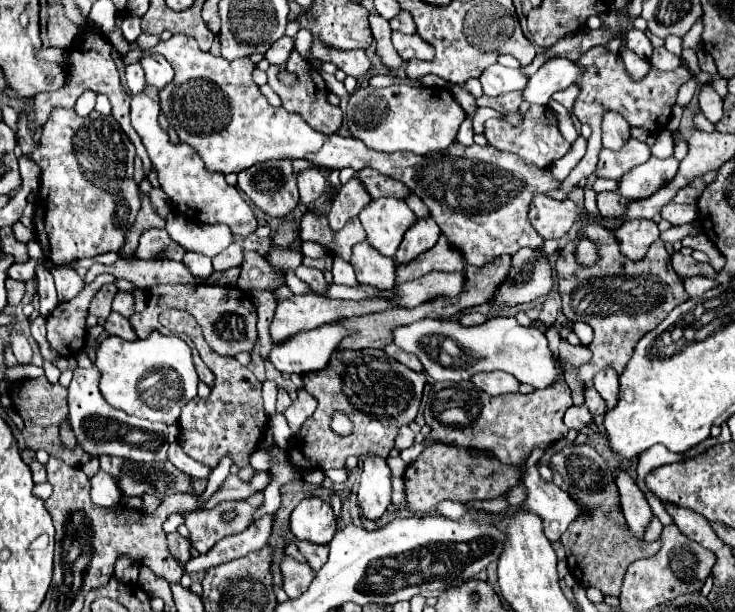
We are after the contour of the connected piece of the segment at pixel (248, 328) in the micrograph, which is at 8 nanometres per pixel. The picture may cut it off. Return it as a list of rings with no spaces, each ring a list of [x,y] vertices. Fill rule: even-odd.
[[[158,284],[148,290],[148,306],[144,312],[130,316],[130,324],[138,338],[146,338],[152,330],[158,330],[166,334],[166,330],[160,326],[160,304],[162,298],[172,298],[172,308],[186,310],[196,318],[196,322],[202,326],[204,338],[210,344],[210,348],[222,356],[234,356],[238,352],[252,352],[258,332],[256,332],[256,308],[246,292],[234,286],[216,286],[216,284]]]

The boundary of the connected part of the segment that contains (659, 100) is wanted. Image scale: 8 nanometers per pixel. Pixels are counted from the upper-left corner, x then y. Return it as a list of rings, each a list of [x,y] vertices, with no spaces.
[[[592,46],[586,54],[580,56],[580,60],[574,60],[578,62],[578,66],[582,66],[582,78],[578,82],[574,82],[578,88],[580,88],[580,94],[578,98],[574,100],[574,106],[572,106],[572,114],[582,122],[582,124],[588,124],[592,128],[592,136],[588,138],[588,150],[584,154],[584,158],[576,164],[576,168],[568,174],[568,178],[564,182],[560,182],[560,190],[564,194],[572,192],[574,186],[590,176],[594,172],[594,166],[596,166],[596,156],[602,148],[602,142],[600,142],[600,122],[602,122],[602,114],[608,112],[608,110],[616,110],[620,112],[626,122],[630,126],[638,126],[638,128],[646,128],[650,132],[660,132],[662,126],[666,128],[668,122],[670,122],[670,114],[672,114],[672,106],[676,104],[676,94],[678,94],[678,88],[690,80],[690,74],[684,66],[678,66],[676,70],[672,72],[664,72],[664,70],[658,70],[654,66],[650,66],[650,72],[642,78],[642,80],[632,80],[630,74],[626,72],[626,66],[622,62],[622,58],[618,54],[612,54],[608,52],[604,46]]]

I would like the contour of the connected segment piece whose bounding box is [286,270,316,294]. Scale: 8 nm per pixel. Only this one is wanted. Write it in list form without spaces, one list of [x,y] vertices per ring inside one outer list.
[[[288,270],[286,274],[288,274],[288,276],[286,276],[286,286],[288,286],[294,294],[304,294],[304,292],[306,292],[306,294],[308,294],[308,292],[310,292],[310,294],[316,294],[316,292],[314,292],[306,282],[302,282],[294,272]]]

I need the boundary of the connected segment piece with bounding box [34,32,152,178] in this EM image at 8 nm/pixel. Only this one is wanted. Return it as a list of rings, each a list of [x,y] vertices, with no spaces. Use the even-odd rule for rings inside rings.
[[[86,32],[82,34],[76,44],[68,50],[68,66],[74,68],[74,76],[68,84],[64,84],[64,88],[56,90],[56,92],[42,92],[42,94],[36,94],[34,98],[34,108],[36,108],[36,124],[38,126],[44,126],[46,120],[48,120],[48,114],[54,106],[74,106],[78,96],[84,92],[84,90],[92,90],[97,94],[106,94],[112,102],[112,116],[116,118],[116,122],[122,126],[122,130],[126,132],[126,136],[132,140],[132,144],[136,146],[136,154],[142,158],[142,164],[144,164],[144,178],[148,178],[150,170],[152,170],[152,164],[150,164],[150,158],[146,154],[146,148],[140,140],[140,136],[136,134],[136,130],[130,126],[130,96],[126,94],[124,86],[120,84],[120,76],[118,76],[118,70],[116,70],[116,64],[110,56],[112,52],[112,44],[106,42],[104,36],[96,34],[96,32]],[[82,42],[88,42],[88,50],[82,48]]]

